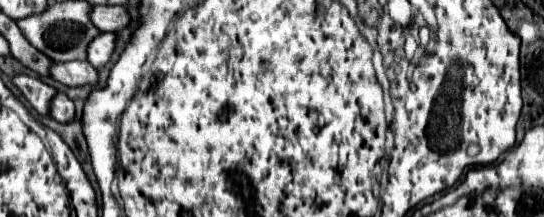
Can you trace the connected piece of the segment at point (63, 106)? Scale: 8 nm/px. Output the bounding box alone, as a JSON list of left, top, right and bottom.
[51,92,75,124]

